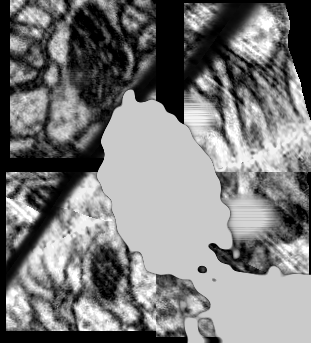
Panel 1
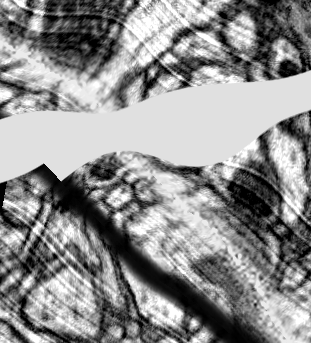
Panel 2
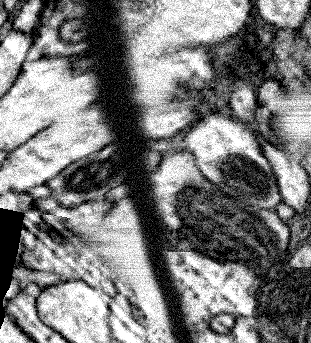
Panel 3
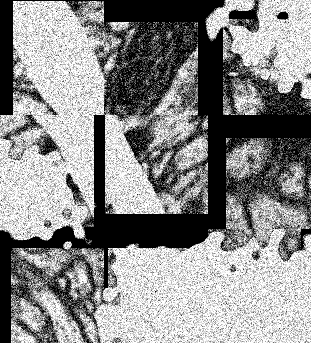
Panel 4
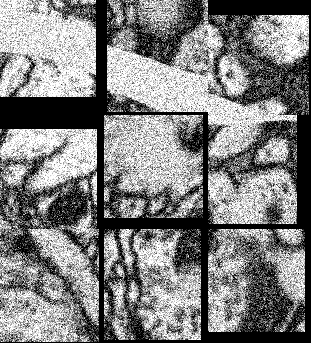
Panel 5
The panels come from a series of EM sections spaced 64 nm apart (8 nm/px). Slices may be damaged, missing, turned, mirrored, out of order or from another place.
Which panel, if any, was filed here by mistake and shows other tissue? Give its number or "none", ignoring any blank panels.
none

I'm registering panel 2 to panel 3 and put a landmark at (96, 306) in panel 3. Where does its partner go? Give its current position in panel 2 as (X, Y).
(89, 290)

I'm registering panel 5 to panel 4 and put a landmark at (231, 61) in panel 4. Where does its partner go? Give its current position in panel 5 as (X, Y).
(217, 48)

